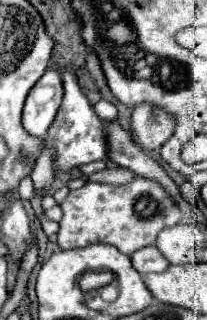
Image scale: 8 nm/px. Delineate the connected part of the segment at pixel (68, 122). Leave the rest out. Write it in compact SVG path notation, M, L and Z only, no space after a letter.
M64 71L62 81L64 81L64 101L44 139L46 147L54 145L54 149L56 149L56 173L78 167L82 163L108 159L108 143L106 143L108 121L104 121L102 117L96 117L96 111L94 111L92 103L82 95L74 73Z

